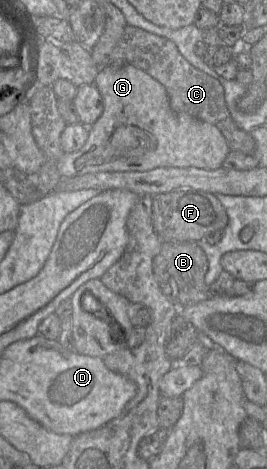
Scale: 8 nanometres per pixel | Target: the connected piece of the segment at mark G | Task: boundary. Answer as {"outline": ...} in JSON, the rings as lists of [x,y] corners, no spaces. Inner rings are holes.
{"outline":[[[122,65],[122,66],[103,66],[100,70],[93,83],[99,90],[103,98],[103,112],[98,120],[92,124],[89,129],[89,136],[86,143],[82,148],[75,152],[64,153],[58,162],[58,171],[61,177],[74,177],[79,174],[97,173],[97,172],[124,172],[124,171],[149,171],[159,167],[194,167],[205,170],[215,170],[223,166],[223,162],[227,157],[230,149],[226,143],[225,138],[217,127],[210,123],[196,119],[194,117],[178,114],[174,112],[170,106],[169,98],[165,87],[157,80],[152,78],[146,72],[135,68],[133,65]]]}

